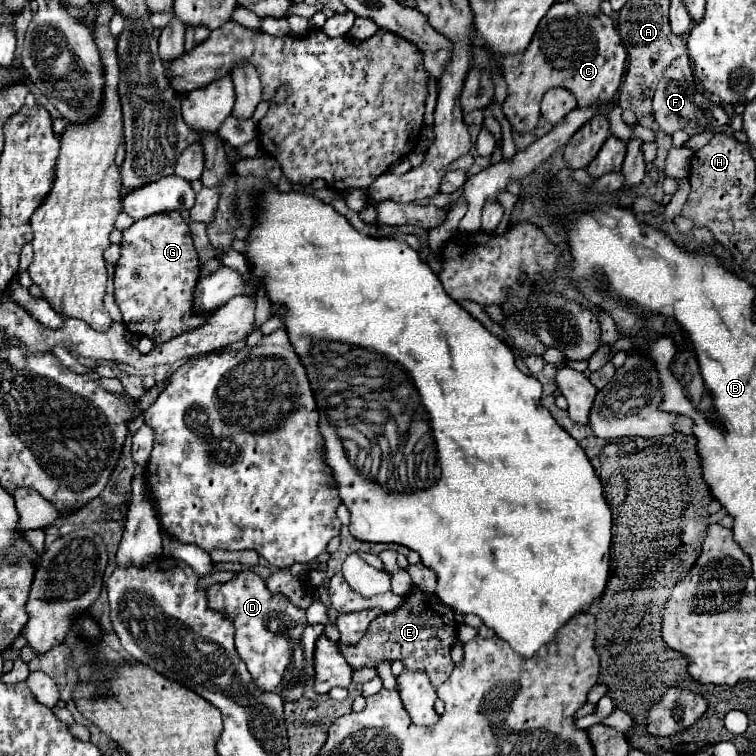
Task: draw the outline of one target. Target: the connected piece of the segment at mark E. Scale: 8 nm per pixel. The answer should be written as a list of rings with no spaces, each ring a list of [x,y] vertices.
[[[413,587],[399,609],[379,615],[371,621],[365,639],[361,639],[357,645],[341,645],[341,651],[347,659],[347,663],[353,669],[363,667],[377,667],[381,661],[401,661],[403,669],[409,671],[423,671],[431,679],[433,687],[439,687],[453,671],[455,663],[451,661],[451,645],[457,639],[457,621],[455,611],[441,603],[435,593],[425,593],[419,587]]]

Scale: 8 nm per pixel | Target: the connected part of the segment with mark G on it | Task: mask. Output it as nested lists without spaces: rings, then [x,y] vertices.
[[[179,211],[149,215],[143,219],[137,219],[127,231],[123,231],[121,239],[121,257],[115,267],[115,303],[119,305],[123,313],[123,321],[127,331],[135,335],[147,335],[155,339],[155,345],[165,343],[167,339],[173,339],[175,335],[181,335],[183,331],[189,331],[191,327],[199,327],[203,323],[205,315],[193,317],[193,291],[199,279],[199,261],[197,251],[191,241],[189,225],[179,215]]]

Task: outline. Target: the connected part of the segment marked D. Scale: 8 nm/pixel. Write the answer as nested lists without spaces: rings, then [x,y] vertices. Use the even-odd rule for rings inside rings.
[[[243,571],[227,583],[205,589],[207,603],[231,619],[235,627],[235,649],[245,661],[255,685],[261,691],[279,693],[285,701],[299,701],[305,691],[303,681],[315,677],[315,643],[325,633],[325,625],[309,625],[305,609],[293,605],[285,595],[271,593],[265,581],[253,571]]]

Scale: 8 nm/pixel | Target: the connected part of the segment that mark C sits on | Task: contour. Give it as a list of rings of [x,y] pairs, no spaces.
[[[571,1],[553,3],[525,53],[501,61],[507,81],[507,99],[501,109],[517,133],[531,133],[539,123],[539,105],[545,91],[563,87],[575,95],[577,107],[597,107],[597,113],[603,113],[621,85],[625,59],[627,51],[607,15],[591,19],[589,15],[579,15]]]

